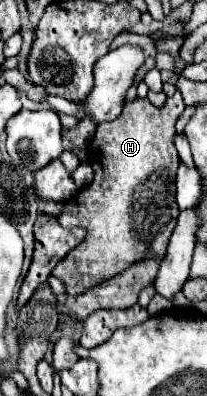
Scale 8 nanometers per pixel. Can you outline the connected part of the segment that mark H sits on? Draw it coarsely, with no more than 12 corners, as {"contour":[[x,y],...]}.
{"contour":[[125,103],[89,143],[93,181],[57,221],[87,231],[67,295],[163,259],[175,229],[175,121]]}

